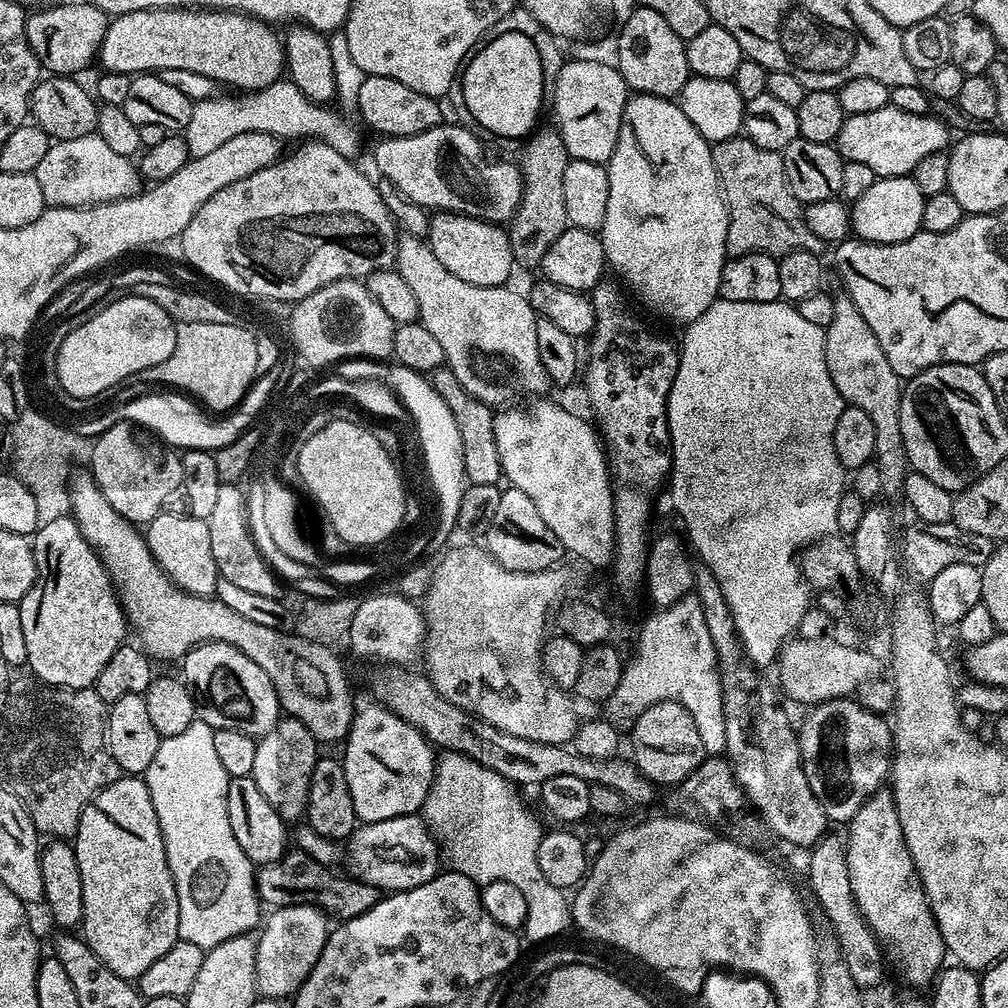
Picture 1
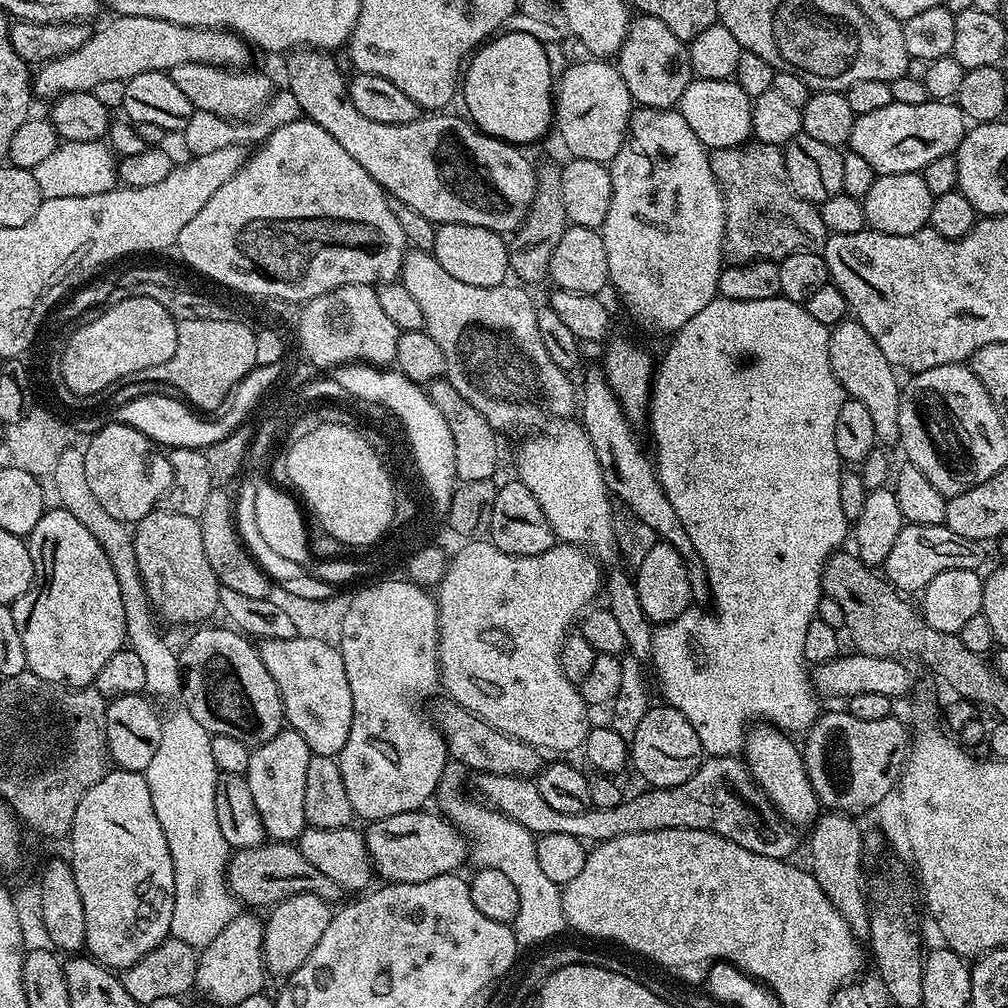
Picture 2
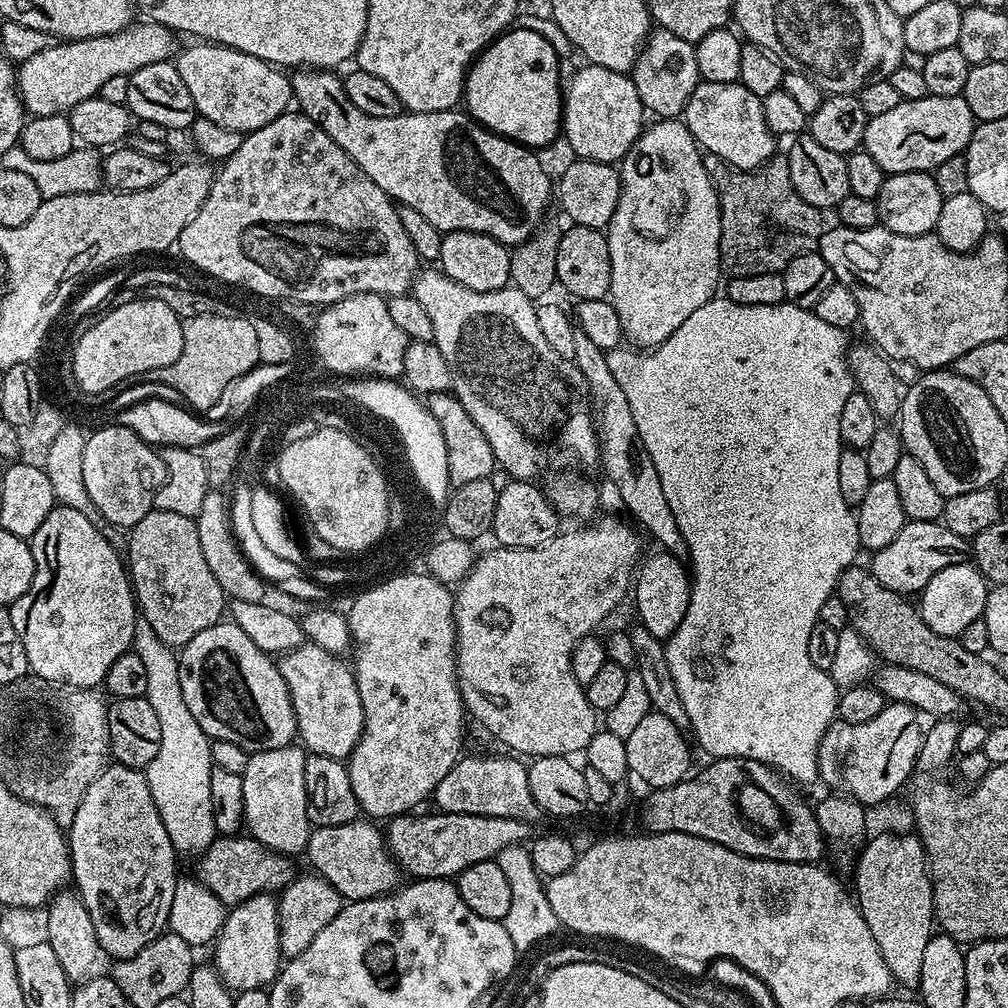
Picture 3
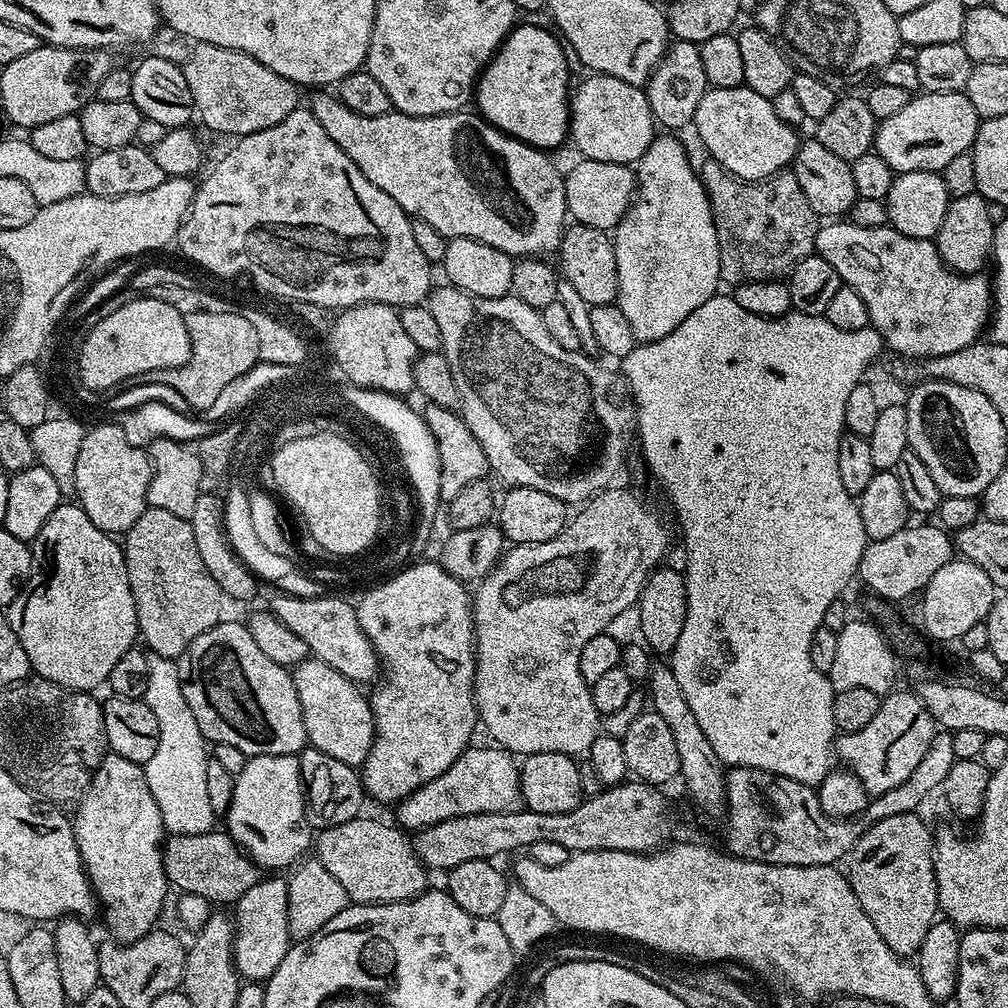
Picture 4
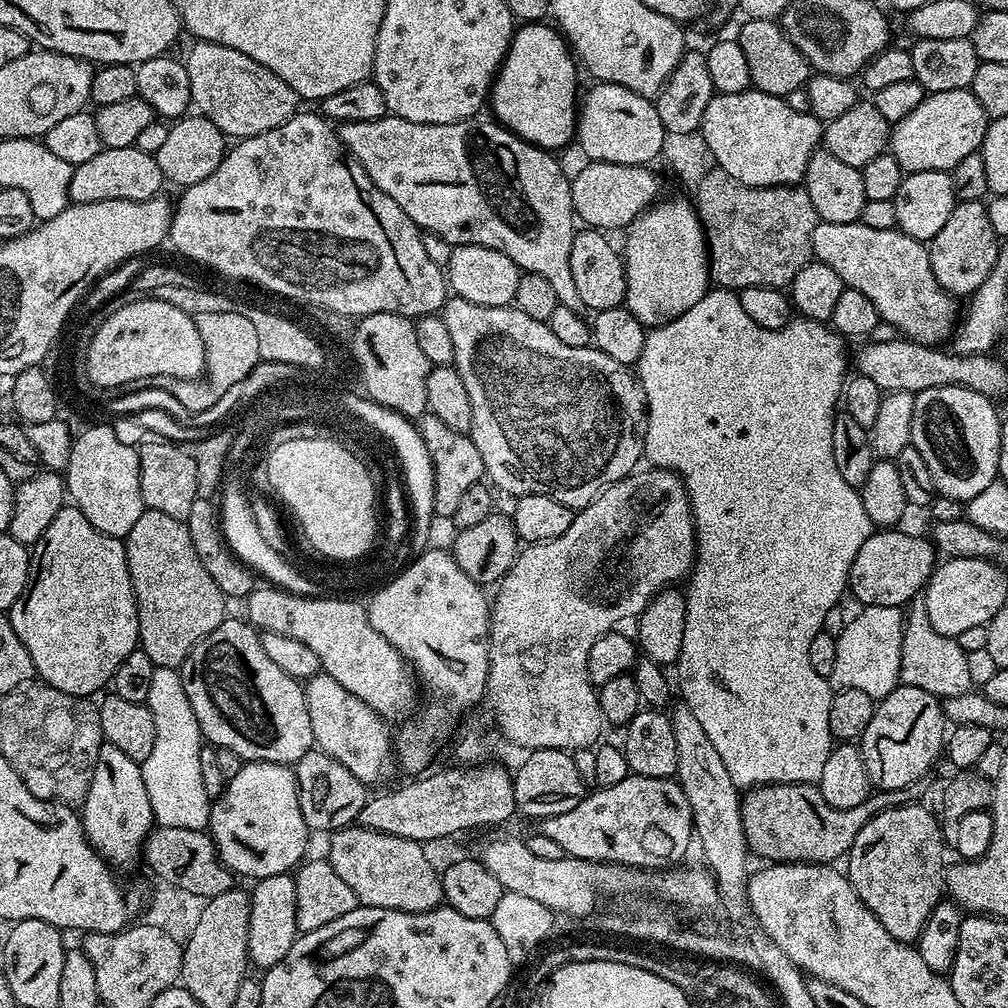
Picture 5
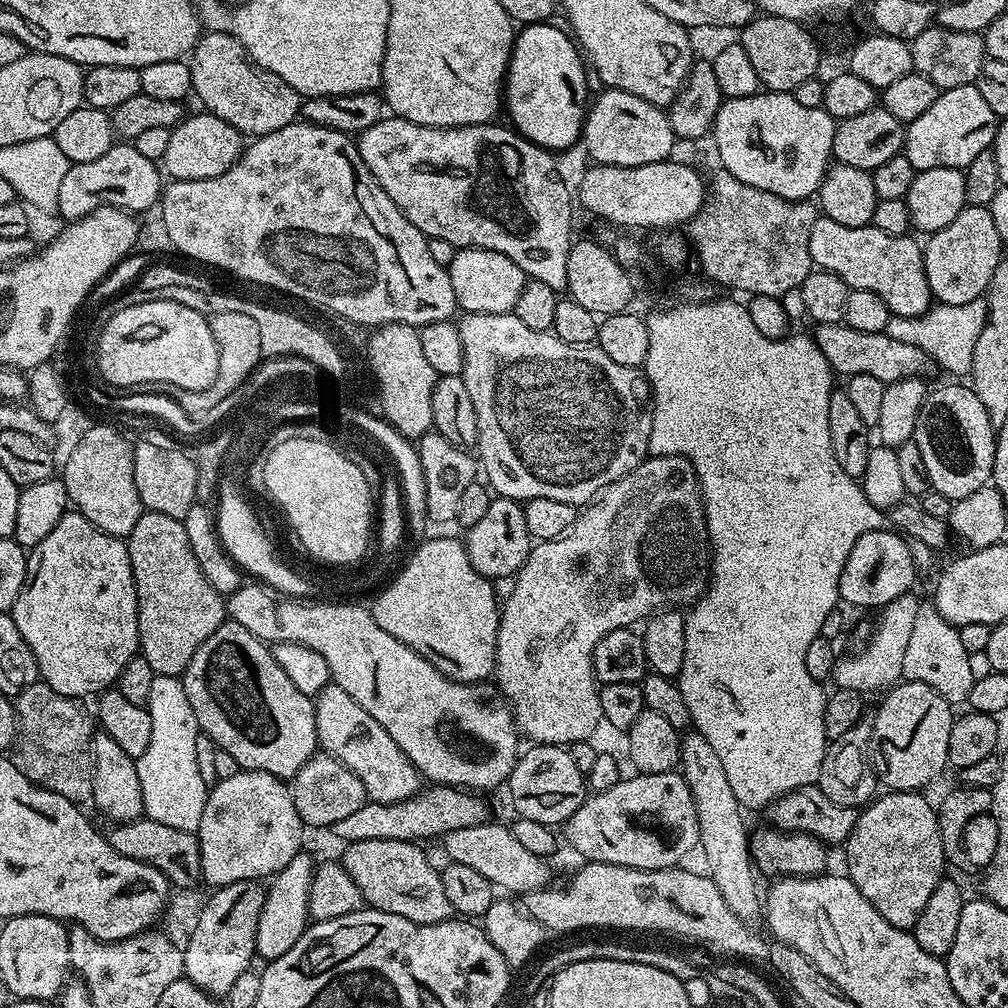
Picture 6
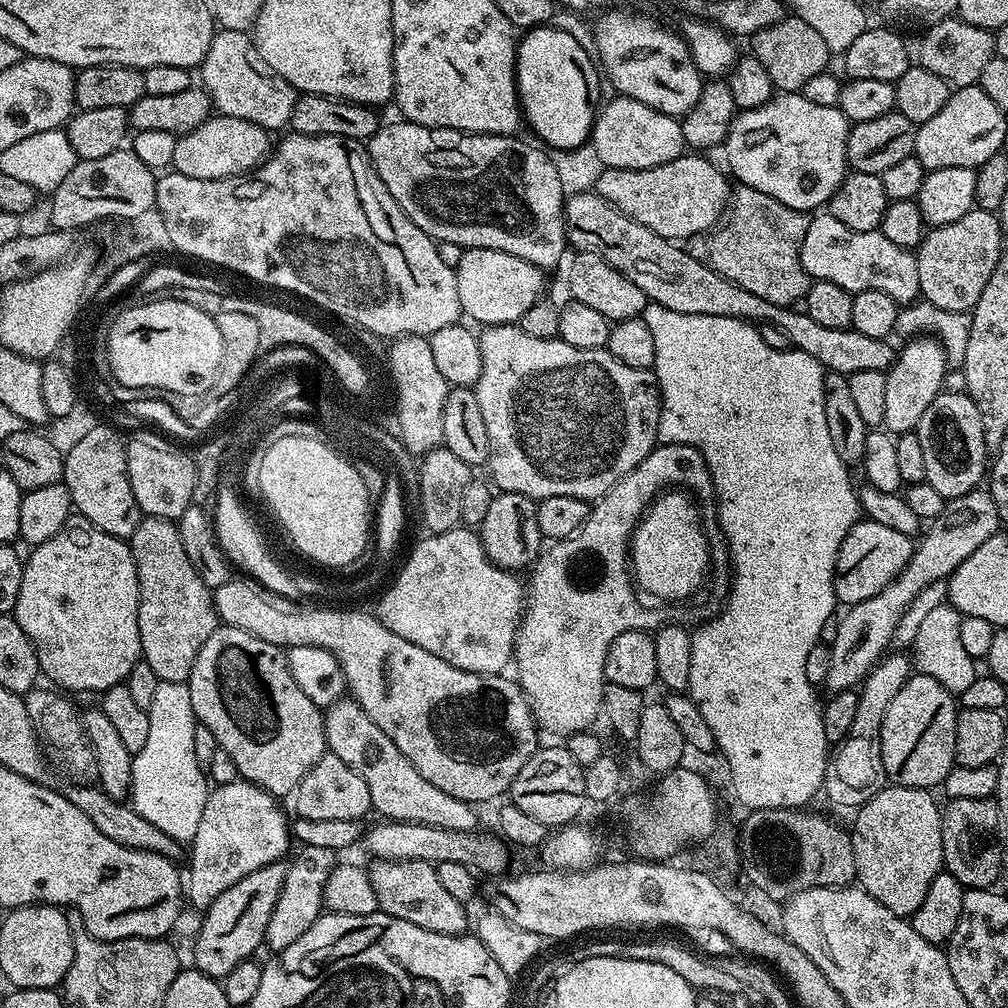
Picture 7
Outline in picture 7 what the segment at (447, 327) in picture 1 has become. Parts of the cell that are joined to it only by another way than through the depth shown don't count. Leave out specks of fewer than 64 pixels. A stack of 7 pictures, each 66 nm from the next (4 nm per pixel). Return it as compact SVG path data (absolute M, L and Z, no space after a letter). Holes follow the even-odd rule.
M493 324L485 327L479 333L480 353L482 354L482 374L476 379L474 391L478 398L478 407L482 410L482 419L486 421L486 434L488 435L488 462L487 471L492 471L491 483L495 485L500 492L513 492L514 494L526 494L531 500L537 502L546 498L554 498L555 496L569 496L570 498L578 498L589 502L595 501L604 495L608 489L612 488L626 474L630 474L630 470L634 470L638 466L638 462L642 462L642 458L646 458L646 454L650 454L652 449L656 447L658 441L658 418L660 417L660 387L656 381L656 374L652 368L631 368L622 362L618 362L618 358L614 358L614 354L610 354L607 347L595 348L594 350L578 350L574 346L570 346L570 342L562 342L560 339L551 340L550 338L530 338L530 334L526 334L526 330L522 330L516 324Z

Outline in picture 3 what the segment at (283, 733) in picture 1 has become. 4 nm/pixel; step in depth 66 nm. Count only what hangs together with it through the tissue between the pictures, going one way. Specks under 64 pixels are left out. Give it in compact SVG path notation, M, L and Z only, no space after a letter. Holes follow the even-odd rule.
M289 746L249 755L242 782L244 828L259 844L285 854L303 853L310 825L306 802L306 752L303 747Z

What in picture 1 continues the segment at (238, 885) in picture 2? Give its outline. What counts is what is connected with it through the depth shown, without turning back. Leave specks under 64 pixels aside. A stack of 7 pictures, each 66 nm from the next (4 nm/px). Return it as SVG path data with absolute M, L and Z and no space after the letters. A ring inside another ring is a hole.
M299 850L285 851L280 859L255 869L256 892L272 908L287 904L314 904L321 912L343 922L370 910L380 900L380 889L362 883L351 875L339 876L331 867L319 864L314 858Z

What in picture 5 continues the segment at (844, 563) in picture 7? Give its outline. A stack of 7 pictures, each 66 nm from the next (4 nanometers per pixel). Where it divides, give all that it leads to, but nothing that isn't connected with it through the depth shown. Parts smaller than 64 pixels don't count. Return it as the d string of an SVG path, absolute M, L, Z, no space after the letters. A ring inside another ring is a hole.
M876 530L850 566L848 588L860 599L861 605L894 606L903 609L915 596L923 593L929 578L938 564L938 553L932 547L931 539L911 536L900 530Z

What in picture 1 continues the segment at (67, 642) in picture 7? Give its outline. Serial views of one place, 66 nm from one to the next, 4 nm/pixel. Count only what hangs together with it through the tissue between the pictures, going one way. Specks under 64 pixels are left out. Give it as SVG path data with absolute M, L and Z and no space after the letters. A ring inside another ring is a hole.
M71 515L37 527L31 542L36 563L36 581L18 601L22 630L26 637L27 667L37 680L55 684L58 688L91 688L98 674L102 674L102 666L106 666L110 660L110 654L114 654L114 650L118 650L126 640L124 611L112 587L112 580L90 542L82 538L82 532L78 530Z

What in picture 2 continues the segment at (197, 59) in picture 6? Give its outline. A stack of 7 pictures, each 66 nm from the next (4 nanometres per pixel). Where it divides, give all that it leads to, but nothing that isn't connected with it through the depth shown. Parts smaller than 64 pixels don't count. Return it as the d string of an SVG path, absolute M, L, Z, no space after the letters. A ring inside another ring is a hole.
M182 62L182 66L171 68L170 75L174 86L178 86L178 90L182 90L186 98L190 98L195 111L218 114L227 120L244 122L255 117L274 95L270 77L263 76L260 72L248 71L219 68L213 64Z

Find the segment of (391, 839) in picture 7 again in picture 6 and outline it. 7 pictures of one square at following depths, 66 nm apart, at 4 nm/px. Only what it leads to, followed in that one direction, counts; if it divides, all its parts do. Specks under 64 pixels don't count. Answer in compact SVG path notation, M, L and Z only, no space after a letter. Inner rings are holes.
M482 822L478 826L466 826L462 830L447 832L442 838L447 859L454 864L470 866L482 874L497 889L505 888L508 892L527 894L537 892L540 888L549 887L552 872L548 869L549 861L543 856L530 854L514 838L511 827L505 824L488 824Z

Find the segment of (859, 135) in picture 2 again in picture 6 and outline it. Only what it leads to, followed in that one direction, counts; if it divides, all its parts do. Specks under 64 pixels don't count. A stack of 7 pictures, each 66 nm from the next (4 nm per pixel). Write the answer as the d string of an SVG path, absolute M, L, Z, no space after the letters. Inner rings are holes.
M975 84L945 88L928 110L907 124L904 130L902 154L910 158L917 172L935 168L965 169L978 154L991 149L996 137L998 117L978 94Z

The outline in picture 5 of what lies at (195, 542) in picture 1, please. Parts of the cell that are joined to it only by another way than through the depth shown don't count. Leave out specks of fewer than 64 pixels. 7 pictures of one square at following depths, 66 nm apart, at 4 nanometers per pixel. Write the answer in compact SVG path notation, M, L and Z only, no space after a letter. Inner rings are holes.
M145 509L142 517L134 522L130 534L124 537L127 568L130 570L131 586L135 592L139 618L140 648L149 655L158 668L181 667L189 650L208 633L212 633L226 618L228 598L215 585L194 551L187 523L170 517L160 510Z

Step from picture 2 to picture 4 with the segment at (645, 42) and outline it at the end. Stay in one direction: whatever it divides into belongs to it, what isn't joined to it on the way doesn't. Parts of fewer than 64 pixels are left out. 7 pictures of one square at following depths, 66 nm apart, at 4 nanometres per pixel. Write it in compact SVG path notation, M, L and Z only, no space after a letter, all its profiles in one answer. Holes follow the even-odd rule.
M673 39L646 85L652 117L664 130L684 128L687 124L689 127L695 121L698 102L702 102L702 94L707 92L709 87L699 47L685 40Z

